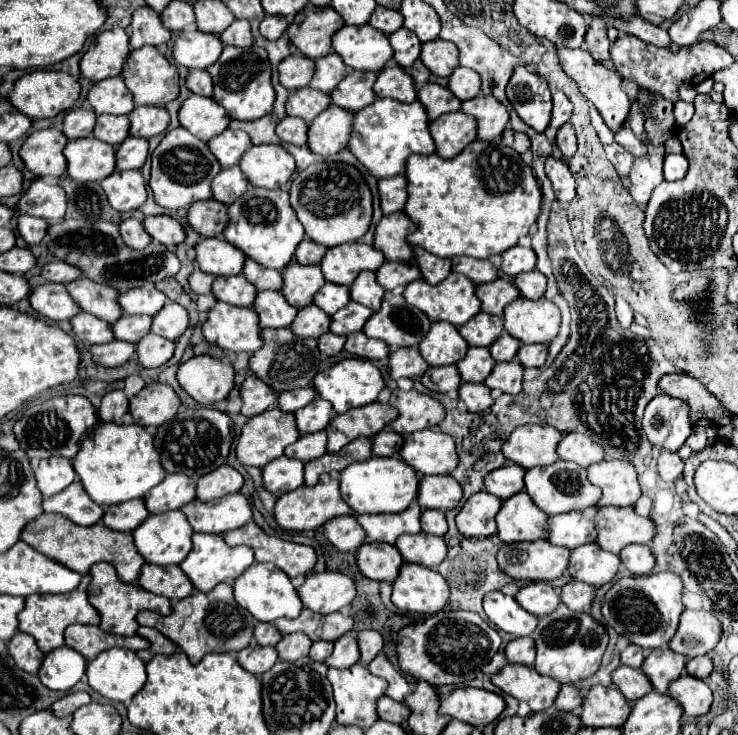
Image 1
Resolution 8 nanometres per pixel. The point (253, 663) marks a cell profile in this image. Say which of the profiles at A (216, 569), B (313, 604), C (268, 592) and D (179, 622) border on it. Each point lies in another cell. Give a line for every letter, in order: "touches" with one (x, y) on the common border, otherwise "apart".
A: apart
B: apart
C: apart
D: touches (244, 647)

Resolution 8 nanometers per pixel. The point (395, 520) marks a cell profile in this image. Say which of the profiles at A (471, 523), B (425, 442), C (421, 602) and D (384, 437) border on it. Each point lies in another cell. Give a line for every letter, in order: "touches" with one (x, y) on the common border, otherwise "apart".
A: apart
B: apart
C: apart
D: apart

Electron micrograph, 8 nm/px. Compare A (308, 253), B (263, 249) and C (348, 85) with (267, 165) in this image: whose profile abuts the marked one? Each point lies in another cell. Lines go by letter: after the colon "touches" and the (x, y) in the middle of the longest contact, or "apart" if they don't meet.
A: apart
B: touches (266, 187)
C: apart

